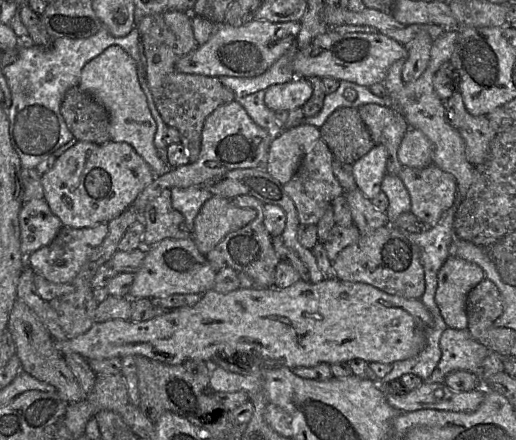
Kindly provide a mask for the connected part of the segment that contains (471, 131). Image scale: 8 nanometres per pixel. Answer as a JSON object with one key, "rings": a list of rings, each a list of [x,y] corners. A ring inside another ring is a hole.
{"rings":[[[460,91],[444,101],[445,119],[461,135],[465,142],[465,154],[472,165],[486,161],[490,143],[496,132],[492,129],[486,115],[471,115],[463,102]]]}

